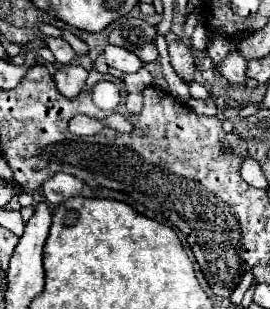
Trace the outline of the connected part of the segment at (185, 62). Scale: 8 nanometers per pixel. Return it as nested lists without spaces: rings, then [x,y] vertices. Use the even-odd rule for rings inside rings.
[[[166,33],[166,43],[168,43],[168,53],[172,67],[184,81],[192,81],[194,73],[194,59],[190,53],[190,47],[184,39],[180,39],[176,33]]]

